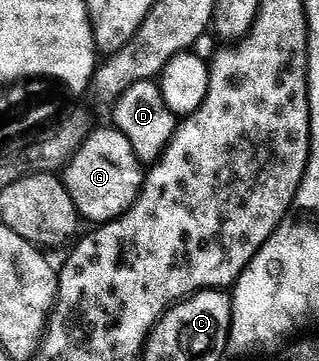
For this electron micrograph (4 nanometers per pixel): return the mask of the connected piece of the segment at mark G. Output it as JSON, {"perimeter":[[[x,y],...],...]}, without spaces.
{"perimeter":[[[115,126],[100,127],[91,132],[85,142],[74,153],[66,167],[62,178],[64,187],[70,193],[74,205],[81,216],[92,225],[108,223],[134,205],[140,196],[140,188],[144,186],[146,171],[139,157],[130,149],[130,141]]]}

